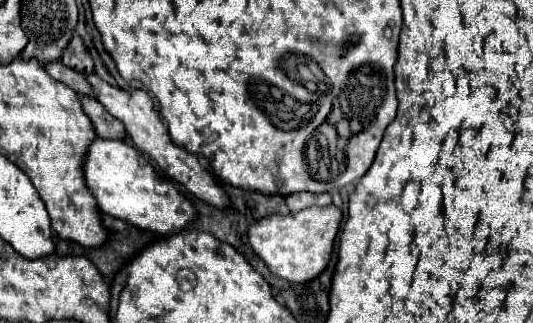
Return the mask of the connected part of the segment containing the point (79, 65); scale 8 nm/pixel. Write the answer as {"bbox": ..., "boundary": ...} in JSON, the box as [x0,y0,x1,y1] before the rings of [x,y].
{"bbox":[61,35,93,75],"boundary":[[[77,35],[67,45],[61,63],[67,65],[67,67],[71,67],[71,69],[75,69],[75,71],[79,71],[79,73],[83,73],[83,75],[91,75],[93,73],[93,59],[87,53],[81,37],[77,37]]]}

